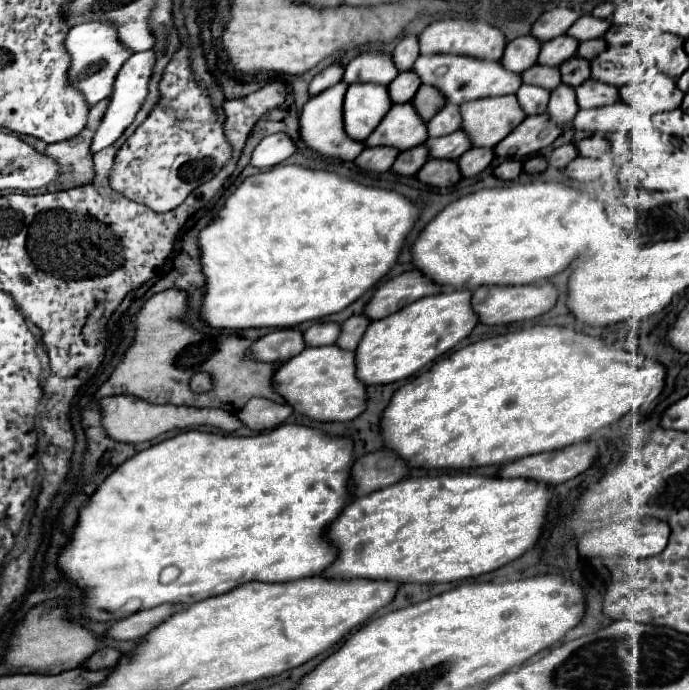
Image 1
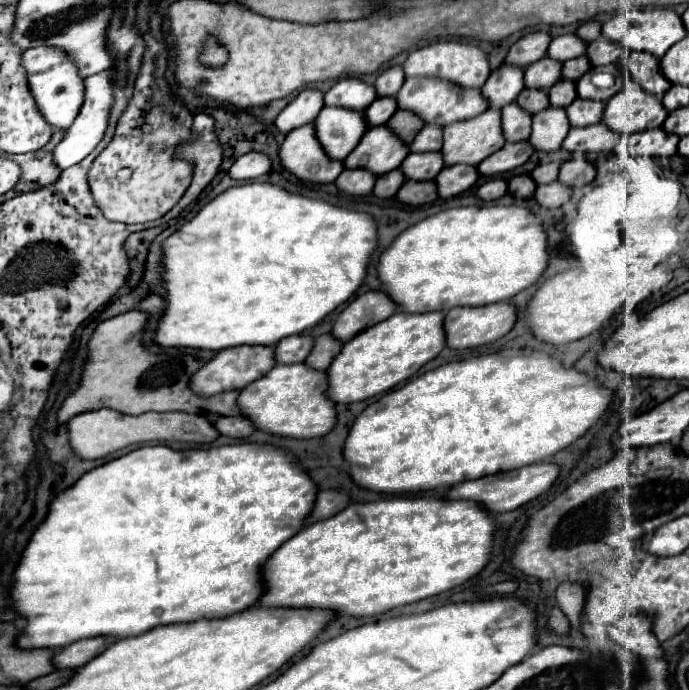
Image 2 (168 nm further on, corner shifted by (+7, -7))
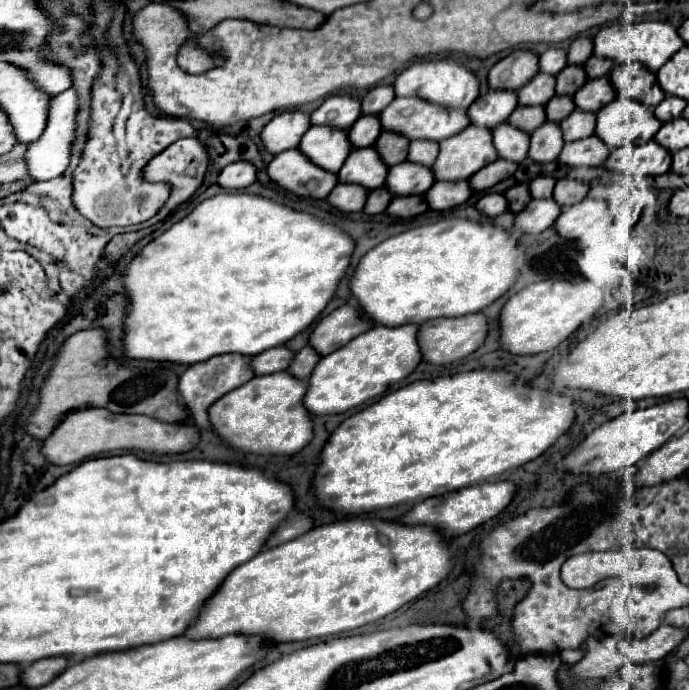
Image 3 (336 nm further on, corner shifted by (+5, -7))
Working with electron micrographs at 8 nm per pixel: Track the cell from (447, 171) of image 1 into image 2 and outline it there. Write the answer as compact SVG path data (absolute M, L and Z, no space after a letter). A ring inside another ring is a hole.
M406 180L400 188L400 192L396 194L396 198L404 204L414 204L414 206L422 206L422 204L430 204L434 200L438 200L436 196L438 188L436 182L416 182L416 180Z

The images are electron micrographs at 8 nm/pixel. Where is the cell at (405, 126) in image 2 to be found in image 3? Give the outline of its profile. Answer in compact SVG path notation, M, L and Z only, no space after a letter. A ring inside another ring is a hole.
M382 132L374 144L376 152L380 154L382 162L392 168L400 162L406 160L406 152L408 152L408 140L402 140L402 136L394 136L392 132Z

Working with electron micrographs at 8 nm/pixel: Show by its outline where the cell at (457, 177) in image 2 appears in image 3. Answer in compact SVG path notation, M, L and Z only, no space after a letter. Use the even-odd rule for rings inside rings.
M466 180L458 182L458 184L438 184L434 182L434 186L426 192L426 204L430 210L450 210L454 206L464 204L470 198L472 190L468 186Z

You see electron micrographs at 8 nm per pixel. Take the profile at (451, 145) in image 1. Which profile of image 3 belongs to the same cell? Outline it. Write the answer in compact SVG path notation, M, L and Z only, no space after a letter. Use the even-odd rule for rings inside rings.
M408 160L398 164L398 168L390 168L386 176L386 188L392 196L412 196L426 194L434 184L434 174L426 166L410 164Z

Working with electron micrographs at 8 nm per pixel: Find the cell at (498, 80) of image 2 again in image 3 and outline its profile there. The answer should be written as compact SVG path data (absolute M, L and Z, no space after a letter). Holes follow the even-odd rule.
M488 90L484 96L480 96L468 108L466 114L470 118L470 124L494 130L498 124L508 120L510 112L514 112L516 106L518 106L516 92L512 92L512 90Z

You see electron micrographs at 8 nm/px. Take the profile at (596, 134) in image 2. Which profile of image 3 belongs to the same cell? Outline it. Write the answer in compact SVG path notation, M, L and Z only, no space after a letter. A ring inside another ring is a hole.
M590 136L586 140L576 140L574 144L564 144L558 162L566 164L566 166L602 166L606 156L610 154L610 148L606 148L606 144L602 144L602 140L598 140L596 136Z

